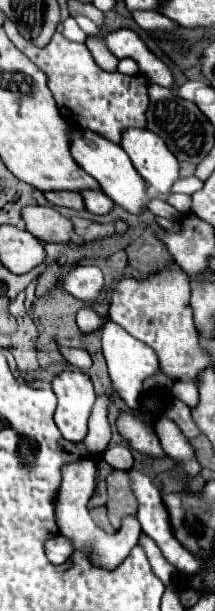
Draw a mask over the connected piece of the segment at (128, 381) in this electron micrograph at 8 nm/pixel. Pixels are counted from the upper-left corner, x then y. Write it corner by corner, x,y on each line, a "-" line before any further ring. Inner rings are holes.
115,322
105,324
101,342
103,342
103,356
105,356
107,366
109,366
109,380
111,380
111,386
113,386
113,394
117,398
121,398
125,402
125,406
135,410
141,404
143,380
159,370
157,354
145,342
133,338
129,332
125,332

